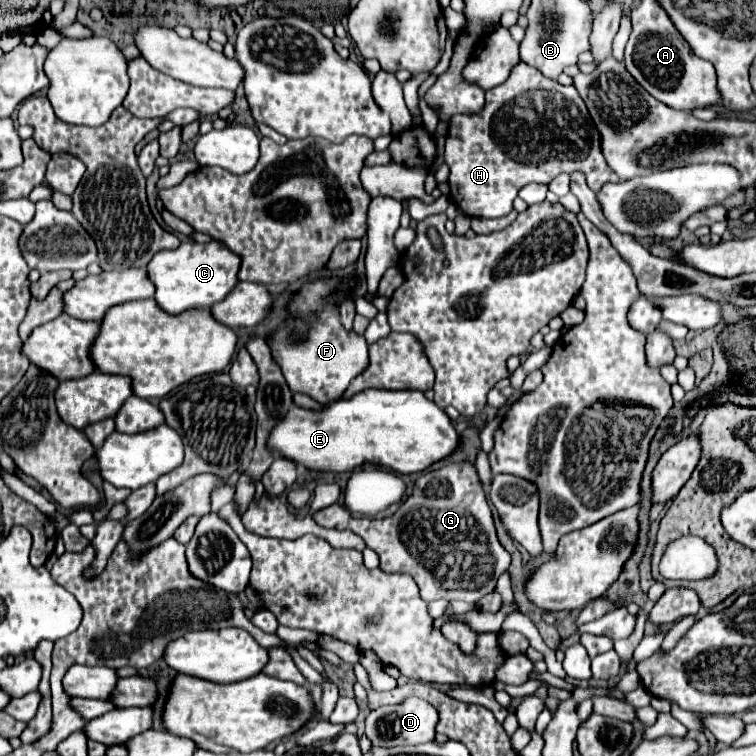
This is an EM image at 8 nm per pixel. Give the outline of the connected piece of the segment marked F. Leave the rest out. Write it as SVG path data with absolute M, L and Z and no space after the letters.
M333 280L313 282L299 292L295 302L289 304L291 316L309 320L309 326L305 332L307 340L303 344L291 344L287 330L279 330L273 336L273 340L269 342L273 356L279 362L291 392L307 394L321 404L329 404L329 402L335 402L337 398L341 398L343 392L347 390L349 382L357 374L361 374L365 370L365 366L369 364L365 338L357 336L353 330L347 332L339 322L339 308L325 302L325 296L333 292L333 286L335 286Z

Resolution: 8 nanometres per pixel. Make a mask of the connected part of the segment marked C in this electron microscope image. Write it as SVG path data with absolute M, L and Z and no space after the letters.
M211 240L207 244L197 244L197 242L183 242L179 248L175 250L161 250L153 256L153 260L149 262L147 266L147 272L149 272L149 278L151 282L155 284L155 300L157 304L167 310L169 314L179 314L179 312L185 312L189 308L211 308L215 302L221 302L239 282L237 278L237 272L239 272L239 266L241 266L241 256L231 252L227 246Z

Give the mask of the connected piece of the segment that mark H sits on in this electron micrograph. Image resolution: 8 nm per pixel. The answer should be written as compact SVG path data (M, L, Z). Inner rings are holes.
M519 62L503 84L487 90L485 106L481 112L473 116L453 116L447 136L447 166L451 170L451 202L455 202L455 206L471 218L507 216L513 210L513 200L525 184L549 184L563 172L583 172L587 186L593 192L601 190L601 186L607 182L617 182L617 174L607 166L601 154L601 136L577 90L573 86L561 86L559 82L545 78L541 72L537 72L533 66L527 66L525 62Z

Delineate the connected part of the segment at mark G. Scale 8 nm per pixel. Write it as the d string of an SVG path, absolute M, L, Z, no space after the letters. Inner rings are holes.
M469 462L449 464L437 472L423 474L415 482L411 498L403 502L391 518L357 520L339 504L315 512L313 518L325 528L351 530L361 536L365 544L379 554L379 568L383 572L413 576L425 602L443 598L477 604L485 594L495 590L497 578L511 564L511 554L497 538L493 514L477 470Z

